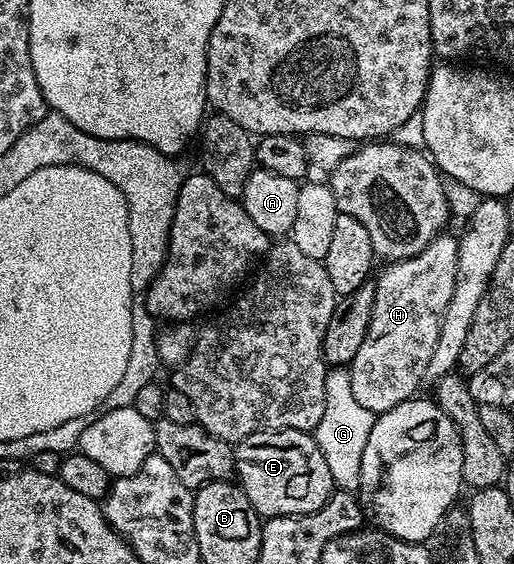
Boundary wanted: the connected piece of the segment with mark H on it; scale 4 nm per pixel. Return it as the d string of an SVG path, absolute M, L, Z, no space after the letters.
M448 233L434 237L422 252L397 262L390 262L386 271L375 279L375 305L371 313L371 323L367 329L367 337L363 337L363 345L359 345L359 353L355 353L353 362L347 370L351 377L351 393L355 393L355 401L363 405L363 409L374 413L382 413L394 409L401 402L407 402L418 394L417 386L425 379L427 361L435 351L435 341L439 341L441 318L451 301L451 293L455 289L457 276L457 244Z

